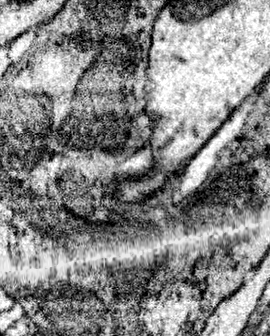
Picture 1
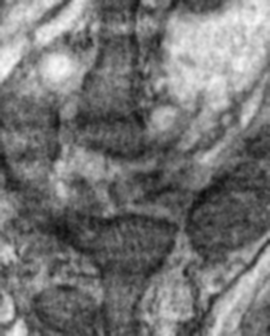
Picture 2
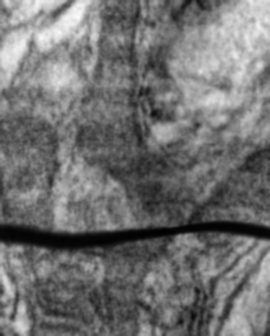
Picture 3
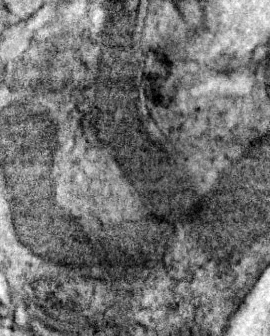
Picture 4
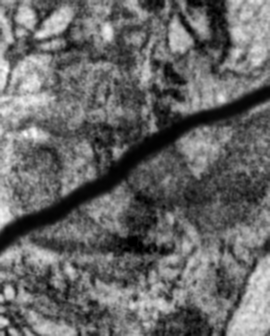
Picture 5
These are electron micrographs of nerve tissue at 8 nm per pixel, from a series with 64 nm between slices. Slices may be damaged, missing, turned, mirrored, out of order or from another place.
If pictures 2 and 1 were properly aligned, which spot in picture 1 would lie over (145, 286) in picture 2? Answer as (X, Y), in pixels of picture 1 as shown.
(151, 285)

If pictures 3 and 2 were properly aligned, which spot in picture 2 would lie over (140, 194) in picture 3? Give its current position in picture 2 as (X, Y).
(141, 182)

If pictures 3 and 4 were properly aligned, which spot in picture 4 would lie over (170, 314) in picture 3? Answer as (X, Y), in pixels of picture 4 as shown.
(168, 330)

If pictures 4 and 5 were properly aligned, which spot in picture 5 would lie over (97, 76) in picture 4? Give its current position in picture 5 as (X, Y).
(107, 94)

